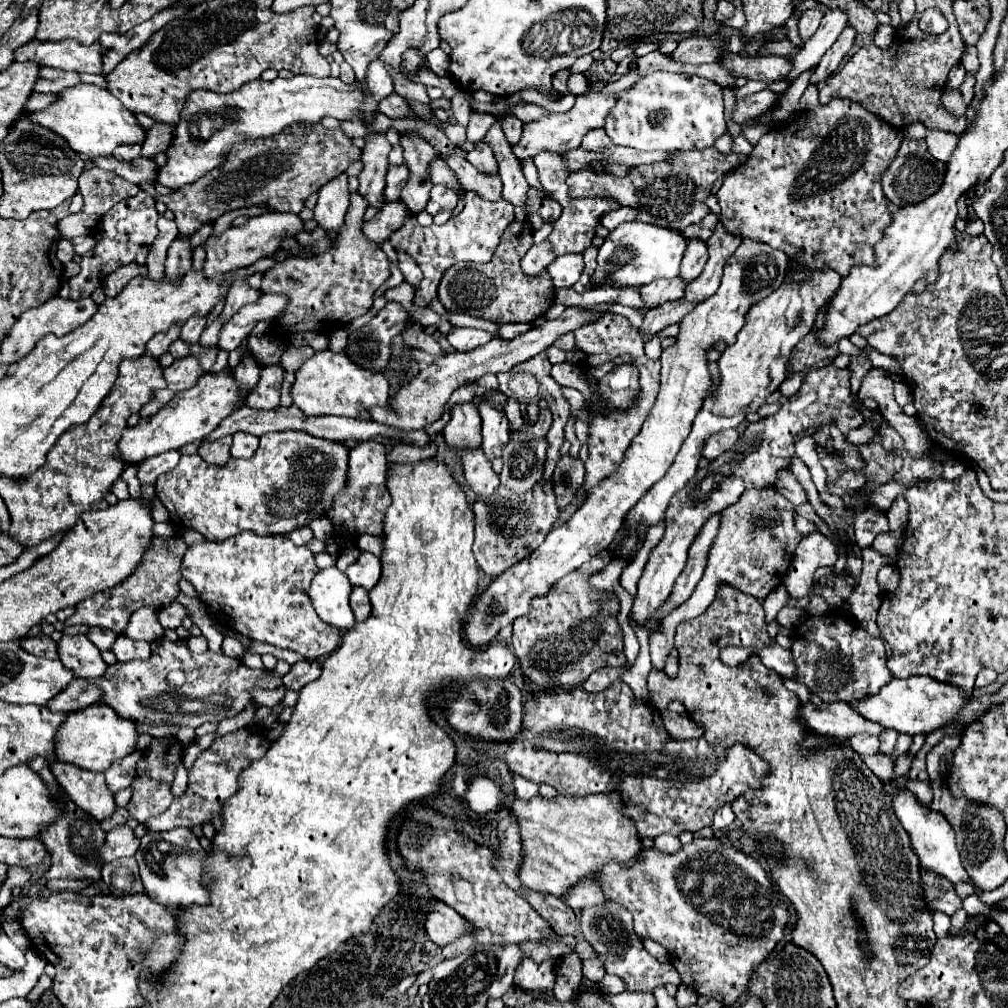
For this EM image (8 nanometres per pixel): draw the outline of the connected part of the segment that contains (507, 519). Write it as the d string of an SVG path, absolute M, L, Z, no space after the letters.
M540 481L540 485L534 487L534 491L526 493L524 503L518 503L518 499L508 493L506 487L498 489L498 497L486 505L486 501L474 503L474 521L476 521L476 541L474 541L474 555L478 565L486 575L498 577L508 567L530 555L540 543L542 537L552 529L554 521L558 517L558 507L554 501L552 481Z

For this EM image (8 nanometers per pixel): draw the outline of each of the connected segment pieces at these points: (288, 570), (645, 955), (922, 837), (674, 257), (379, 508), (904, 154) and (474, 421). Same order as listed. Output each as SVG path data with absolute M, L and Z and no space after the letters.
M240 533L238 537L228 537L226 541L204 541L188 547L182 559L182 575L196 587L200 601L206 603L210 617L230 631L238 631L248 639L266 641L280 649L290 649L300 653L304 659L328 657L338 649L340 629L324 623L312 607L308 595L310 583L318 573L314 553L308 547L294 545L286 535L258 535L258 533Z
M606 901L606 905L582 909L580 929L582 929L584 941L594 945L594 949L598 951L598 957L602 959L606 971L612 975L618 975L624 981L626 991L638 991L638 993L650 991L652 993L660 985L671 983L679 986L682 983L672 963L661 963L642 947L642 939L632 929L630 911L622 909L618 903Z
M898 789L894 795L892 795L892 803L894 803L894 811L896 811L896 817L900 819L900 823L904 825L904 829L908 831L910 839L912 839L912 847L920 859L920 865L922 869L930 869L930 871L936 871L940 873L942 877L946 877L950 883L960 883L960 881L970 881L968 873L964 871L962 863L960 863L960 853L956 849L956 835L948 823L948 819L930 809L930 807L924 807L918 797L908 791L908 789Z
M630 221L618 225L606 237L598 253L598 267L592 277L594 287L612 285L612 287L632 287L646 285L660 277L676 277L680 273L680 263L686 251L686 237L676 229L666 229L642 221Z
M362 441L350 451L348 461L348 483L346 491L336 497L334 507L328 511L330 521L336 527L336 533L342 529L356 531L356 533L370 533L380 535L384 525L384 513L390 505L390 493L386 487L386 447L378 441Z
M904 139L896 153L896 159L882 177L882 187L890 203L894 203L896 207L906 207L906 205L916 205L926 197L934 195L942 187L944 175L946 175L946 163L934 159L928 153L926 139Z
M472 403L456 405L452 409L452 417L442 433L444 433L448 447L456 453L478 449L480 441L482 441L478 409Z

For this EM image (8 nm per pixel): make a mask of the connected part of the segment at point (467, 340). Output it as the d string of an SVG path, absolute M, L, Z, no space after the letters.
M454 327L448 333L448 341L456 351L470 351L476 347L486 344L488 333L480 329L468 329L468 327Z

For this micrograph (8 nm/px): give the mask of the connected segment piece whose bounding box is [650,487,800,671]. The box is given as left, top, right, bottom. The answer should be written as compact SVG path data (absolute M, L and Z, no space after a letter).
M774 487L744 491L738 503L722 511L718 537L710 547L704 577L696 585L694 593L690 595L688 601L684 601L668 617L664 617L662 633L654 633L654 637L650 637L650 655L652 655L654 669L664 671L668 653L674 647L674 631L678 623L702 615L708 609L708 605L714 601L716 587L720 583L728 583L740 591L764 599L772 589L782 585L786 569L790 567L798 543L800 543L800 533L794 529L794 505L786 497L776 495Z

